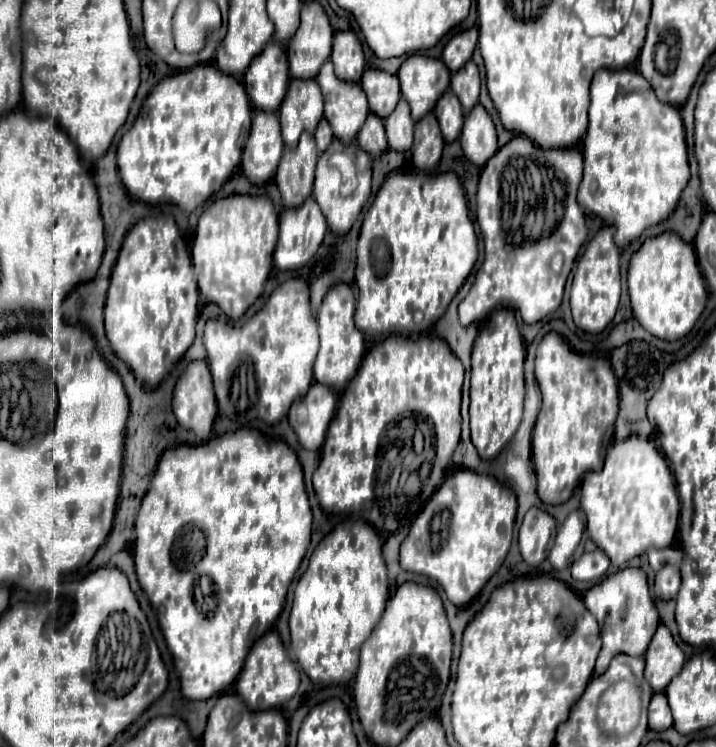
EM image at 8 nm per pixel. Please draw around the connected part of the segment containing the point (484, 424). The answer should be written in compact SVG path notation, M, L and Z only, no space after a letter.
M498 309L488 323L480 325L480 333L472 351L472 387L470 387L470 429L472 443L480 459L494 459L514 437L522 421L524 401L524 357L526 345L518 331L514 313Z

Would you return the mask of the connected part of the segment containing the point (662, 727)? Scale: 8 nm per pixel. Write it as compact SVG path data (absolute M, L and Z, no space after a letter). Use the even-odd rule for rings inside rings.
M656 693L648 709L648 727L652 731L666 731L672 727L672 713L664 693Z

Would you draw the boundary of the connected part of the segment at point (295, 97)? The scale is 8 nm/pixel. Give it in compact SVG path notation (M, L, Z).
M292 79L278 111L284 145L296 149L296 141L300 139L300 135L304 131L314 133L322 115L322 93L318 83L314 79Z

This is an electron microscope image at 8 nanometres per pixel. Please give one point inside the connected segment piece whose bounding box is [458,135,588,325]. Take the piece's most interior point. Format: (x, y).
(531, 279)

